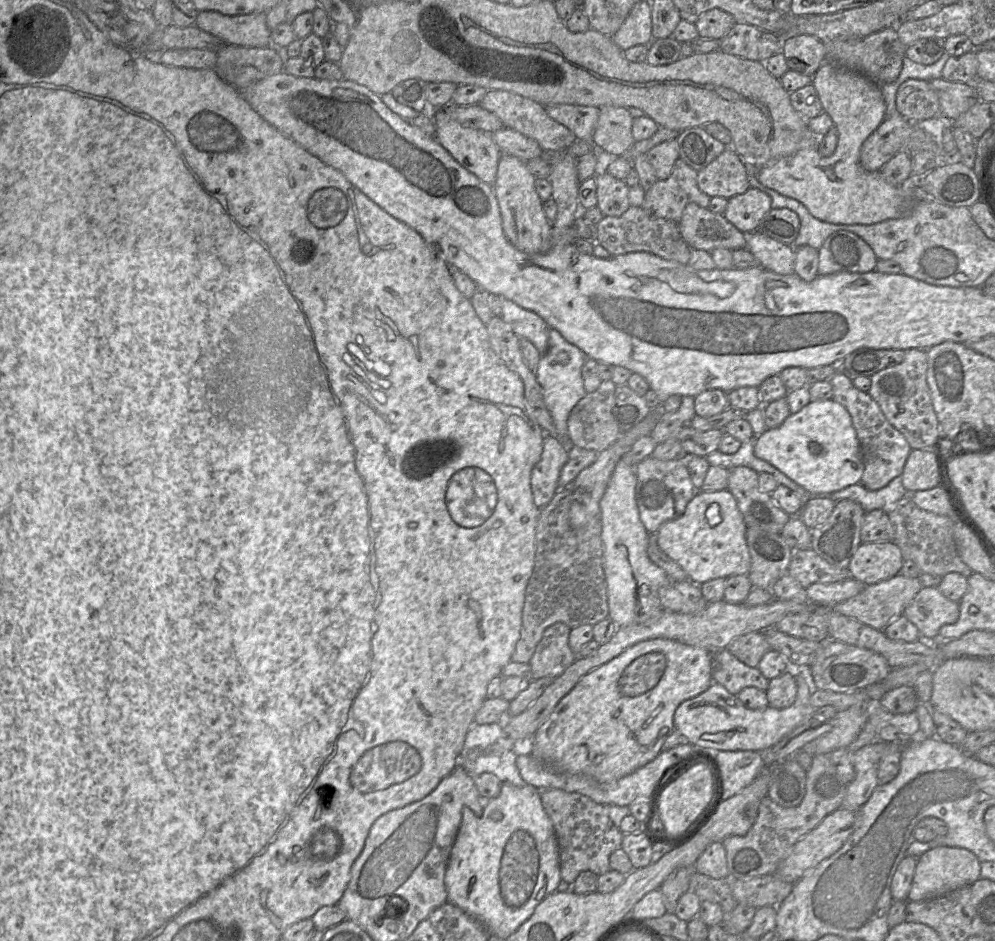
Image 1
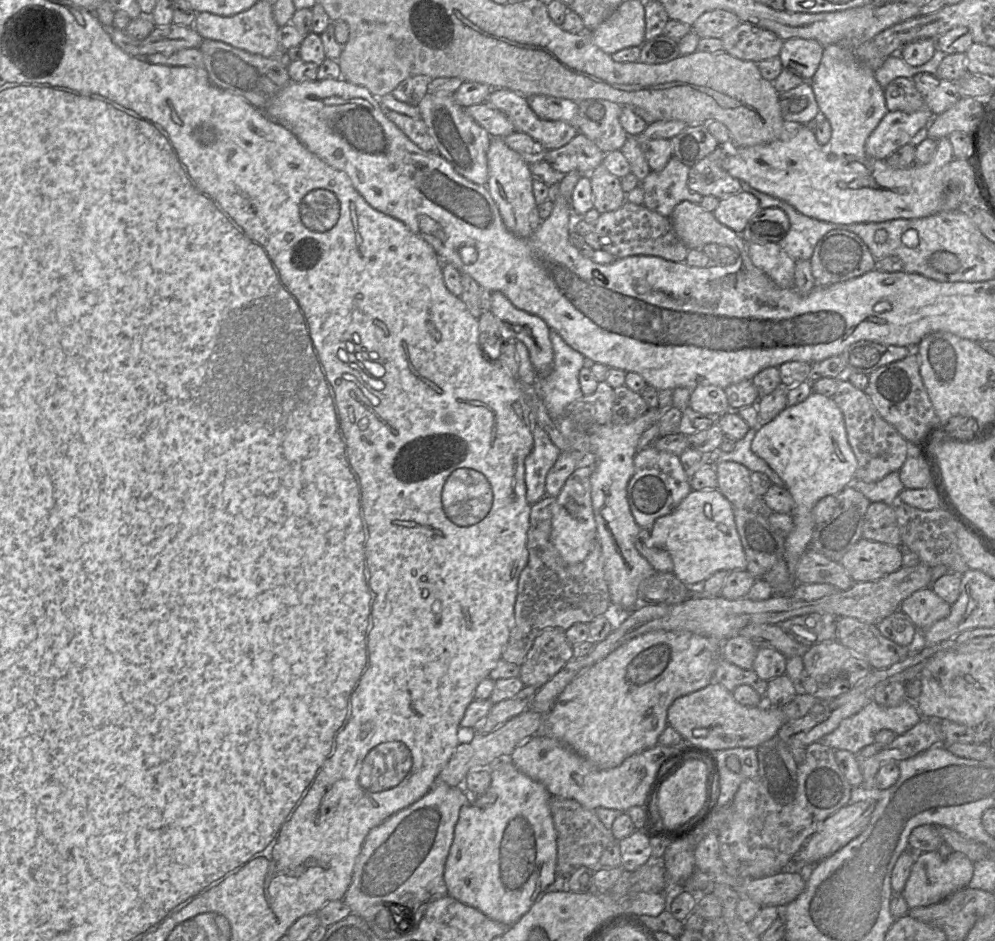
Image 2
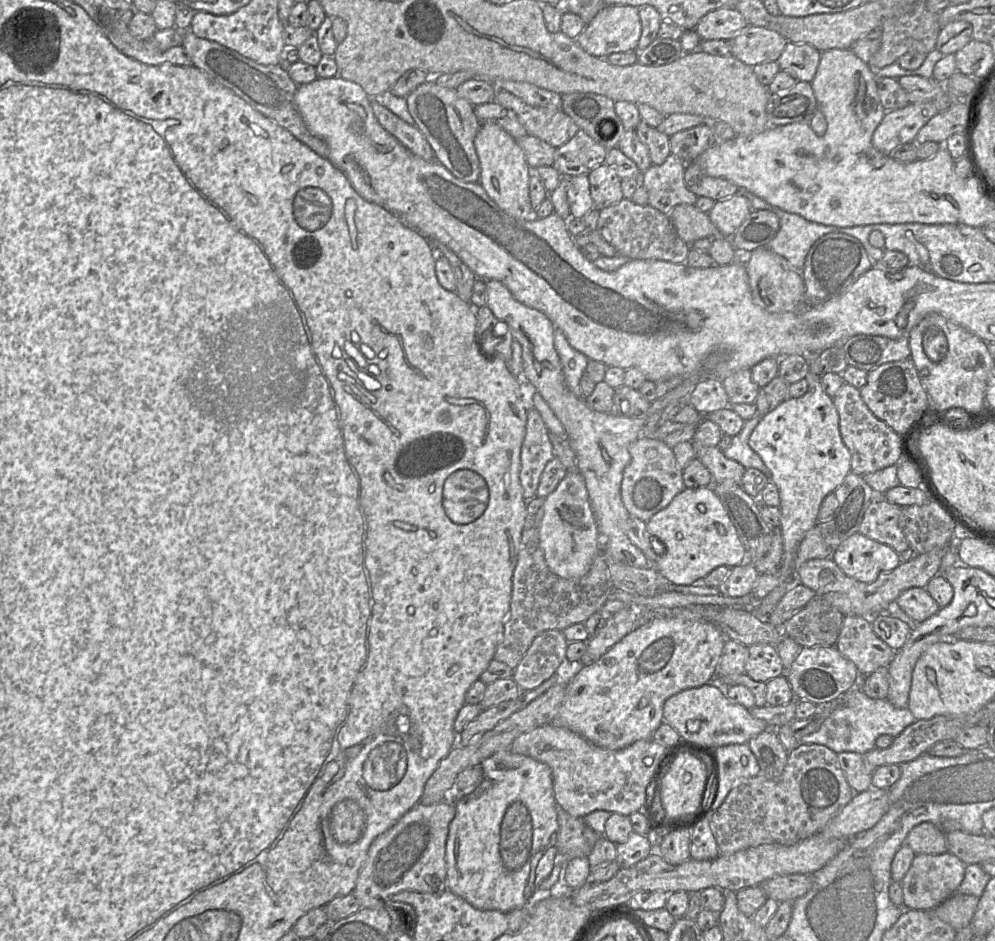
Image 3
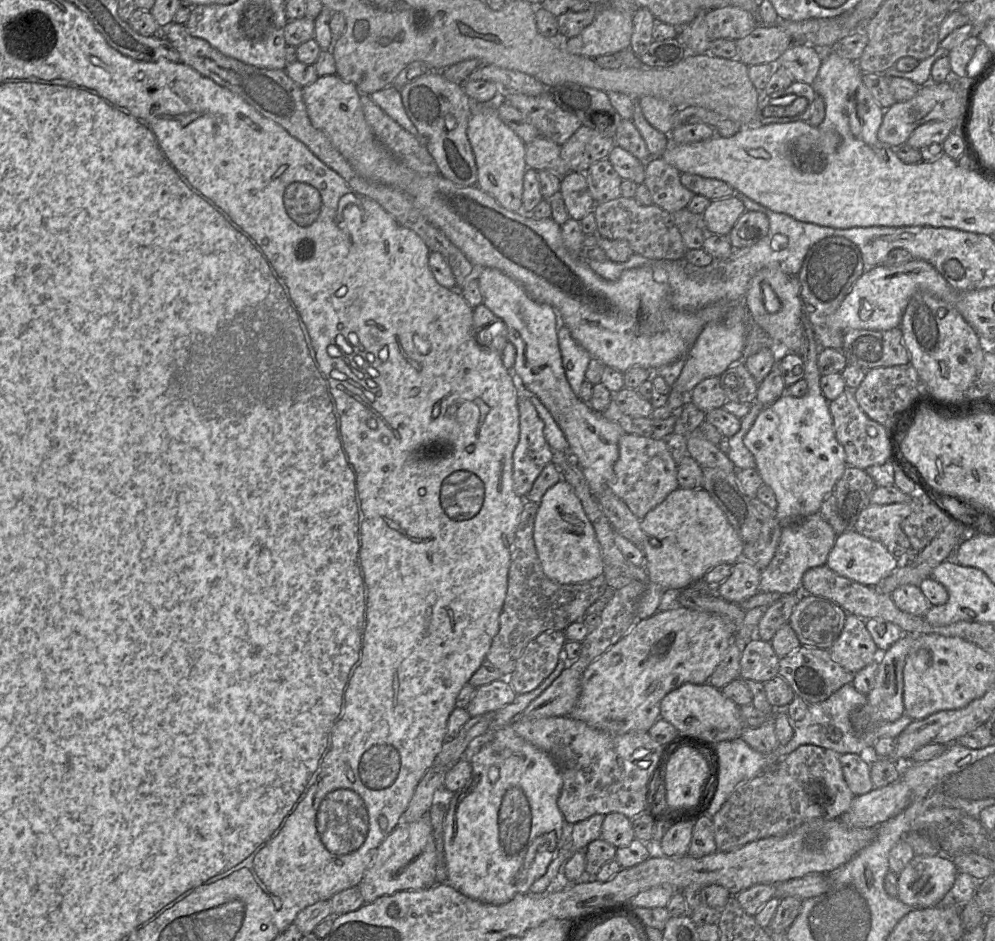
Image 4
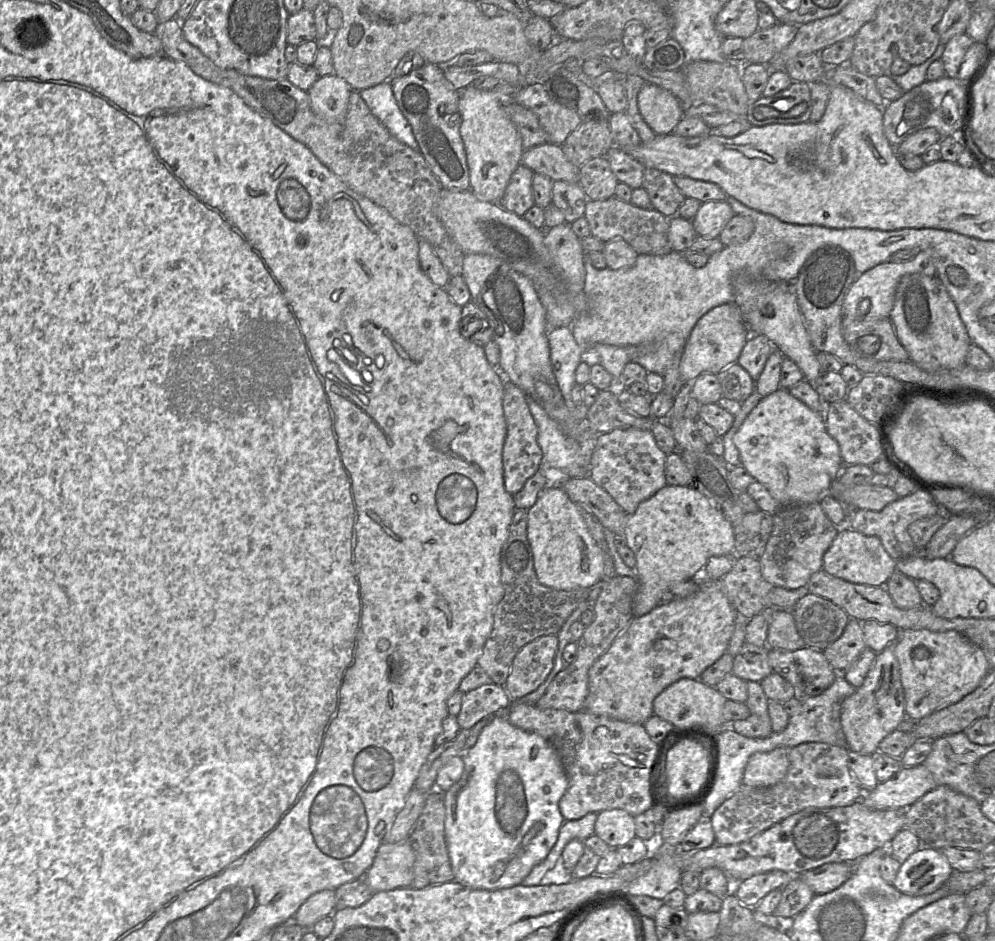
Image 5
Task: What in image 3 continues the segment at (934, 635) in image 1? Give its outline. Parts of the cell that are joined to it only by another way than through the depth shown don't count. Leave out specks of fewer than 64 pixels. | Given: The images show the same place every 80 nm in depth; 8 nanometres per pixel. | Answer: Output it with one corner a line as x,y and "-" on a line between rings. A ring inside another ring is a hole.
921,587
903,591
896,599
896,604
917,624
925,621
940,609
929,592

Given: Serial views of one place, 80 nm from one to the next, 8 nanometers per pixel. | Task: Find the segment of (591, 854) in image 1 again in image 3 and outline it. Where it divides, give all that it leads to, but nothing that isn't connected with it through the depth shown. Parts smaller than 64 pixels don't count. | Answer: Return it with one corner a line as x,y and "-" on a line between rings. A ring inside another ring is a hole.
558,804
557,819
559,824
556,842
558,859
572,860
588,857
595,843
604,836
587,826
583,818
571,816

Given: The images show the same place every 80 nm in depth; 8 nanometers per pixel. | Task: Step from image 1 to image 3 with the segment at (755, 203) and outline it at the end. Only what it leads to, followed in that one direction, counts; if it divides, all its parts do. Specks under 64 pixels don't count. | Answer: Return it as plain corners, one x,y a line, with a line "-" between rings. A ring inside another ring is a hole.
733,195
715,201
714,206
708,212
708,216
721,234
730,238
751,211
750,201
746,197

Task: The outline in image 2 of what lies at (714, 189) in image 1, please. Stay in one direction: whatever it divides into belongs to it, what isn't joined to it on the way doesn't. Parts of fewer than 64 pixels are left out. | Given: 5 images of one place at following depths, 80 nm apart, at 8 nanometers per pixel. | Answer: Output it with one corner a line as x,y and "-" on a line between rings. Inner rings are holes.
719,145
712,153
690,167
688,187
703,196
711,195
720,200
741,192
741,181
722,167
729,152
730,145

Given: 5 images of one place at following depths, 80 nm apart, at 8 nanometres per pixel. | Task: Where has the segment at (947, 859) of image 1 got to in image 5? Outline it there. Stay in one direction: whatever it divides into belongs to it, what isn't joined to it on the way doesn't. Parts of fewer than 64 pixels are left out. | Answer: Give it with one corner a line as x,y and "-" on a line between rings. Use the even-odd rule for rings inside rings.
921,846
901,864
892,885
903,894
923,896
941,888
953,872
942,851

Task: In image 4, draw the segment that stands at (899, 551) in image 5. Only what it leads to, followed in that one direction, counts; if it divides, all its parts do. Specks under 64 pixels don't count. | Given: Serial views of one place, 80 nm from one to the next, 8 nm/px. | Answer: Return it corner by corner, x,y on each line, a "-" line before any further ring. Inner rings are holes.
916,487
915,491
909,495
912,497
910,502
886,505
870,503
859,515
854,530
868,538
880,541
895,558
899,558
911,548
909,538
901,527
902,521
914,510
920,509
920,500
922,499
921,493

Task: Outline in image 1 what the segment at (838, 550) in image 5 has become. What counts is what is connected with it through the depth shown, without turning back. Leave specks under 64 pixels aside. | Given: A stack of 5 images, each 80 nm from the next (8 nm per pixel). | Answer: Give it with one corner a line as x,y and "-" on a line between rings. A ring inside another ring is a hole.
893,541
862,542
847,570
849,576
867,586
898,575
902,564
901,550

